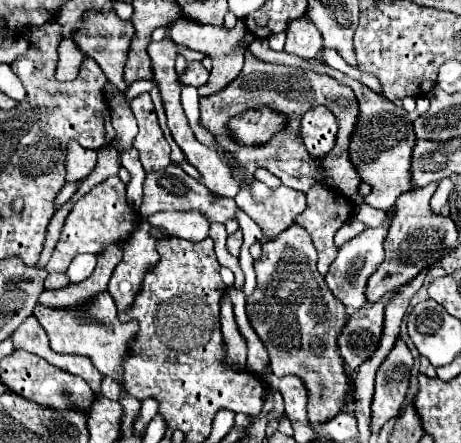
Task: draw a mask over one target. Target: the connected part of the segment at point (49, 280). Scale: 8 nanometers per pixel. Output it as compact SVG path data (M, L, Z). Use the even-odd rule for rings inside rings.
M52 273L52 275L46 277L44 287L46 287L46 289L62 289L62 287L66 287L68 283L70 283L70 281L68 281L68 275L66 275L66 273Z

